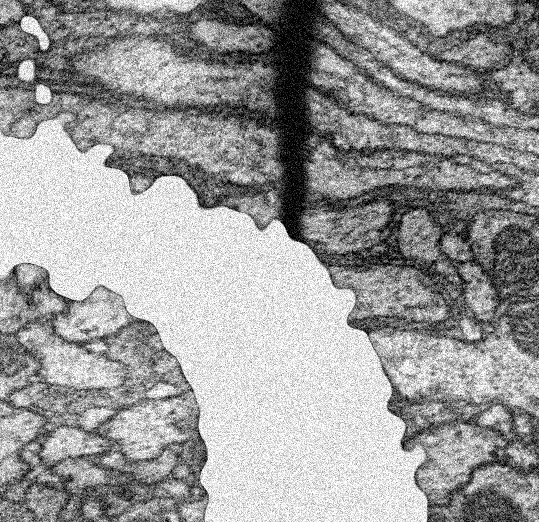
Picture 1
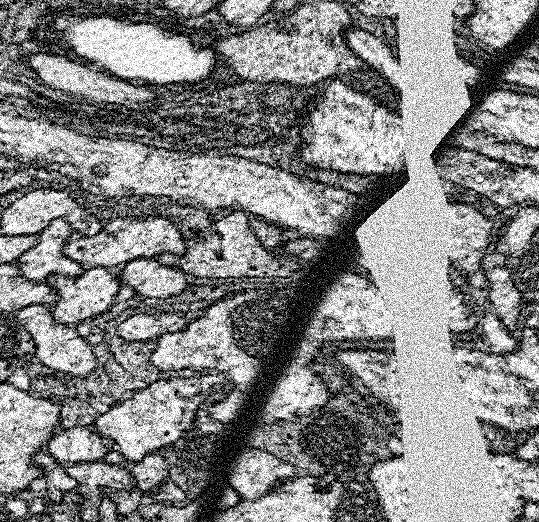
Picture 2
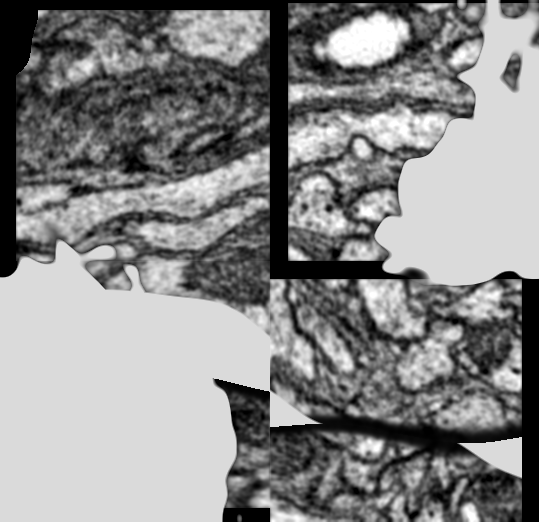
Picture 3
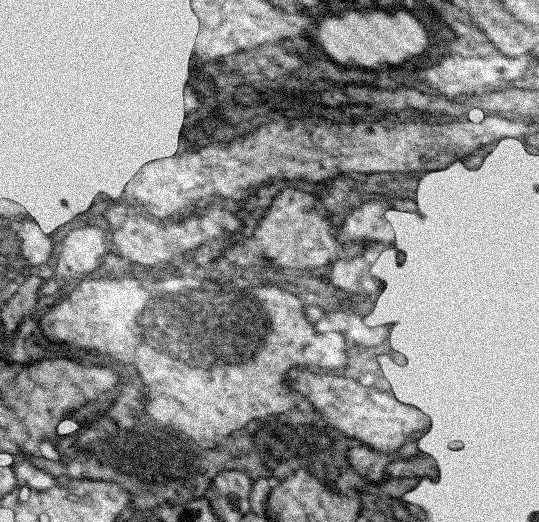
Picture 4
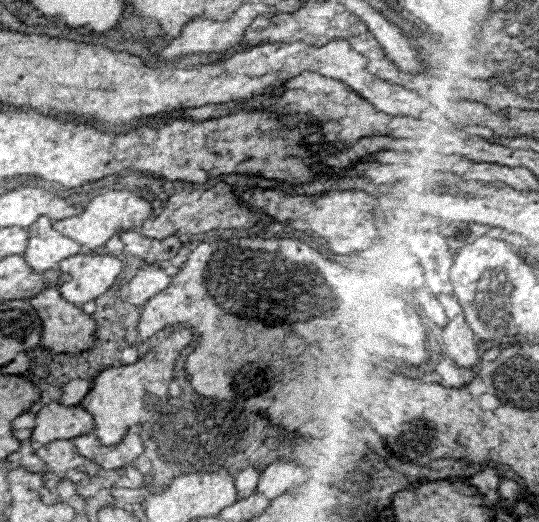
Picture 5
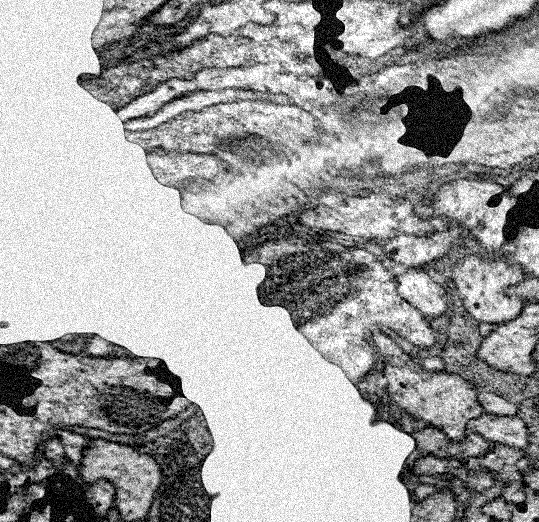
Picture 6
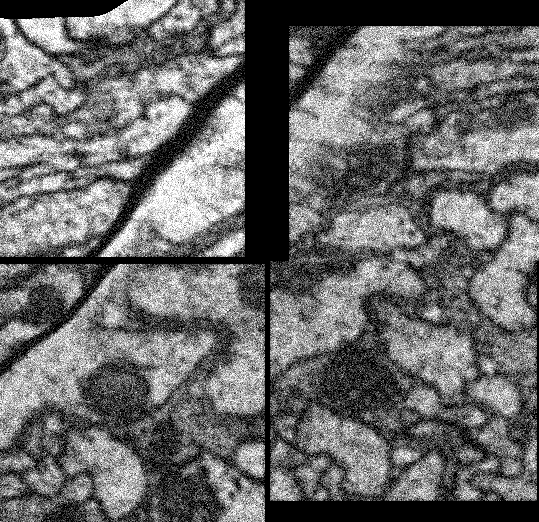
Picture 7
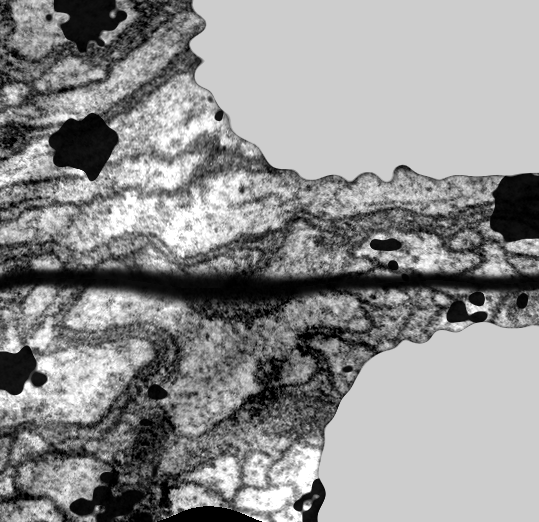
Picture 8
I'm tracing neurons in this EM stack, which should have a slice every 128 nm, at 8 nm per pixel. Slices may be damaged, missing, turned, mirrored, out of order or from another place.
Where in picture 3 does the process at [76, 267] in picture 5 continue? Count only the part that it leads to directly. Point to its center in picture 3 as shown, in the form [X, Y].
[384, 296]

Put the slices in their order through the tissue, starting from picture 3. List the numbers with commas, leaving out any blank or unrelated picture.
3, 4, 2, 8, 1, 5, 6, 7

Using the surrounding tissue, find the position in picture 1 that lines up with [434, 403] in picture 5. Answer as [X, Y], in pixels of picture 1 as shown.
[437, 351]

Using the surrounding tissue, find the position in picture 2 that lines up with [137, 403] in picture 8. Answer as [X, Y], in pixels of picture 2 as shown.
[340, 402]

